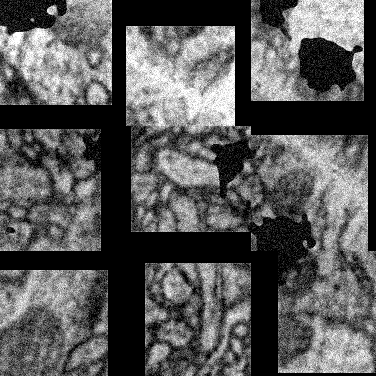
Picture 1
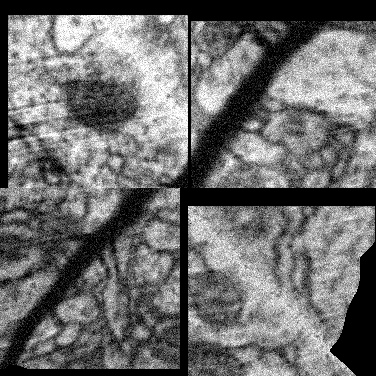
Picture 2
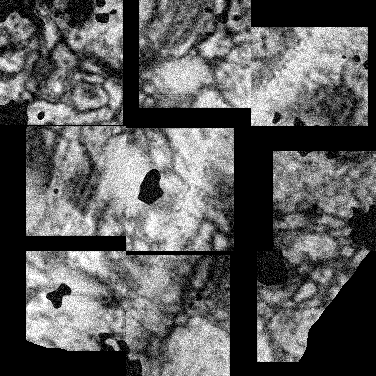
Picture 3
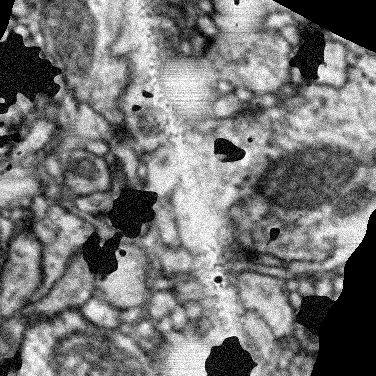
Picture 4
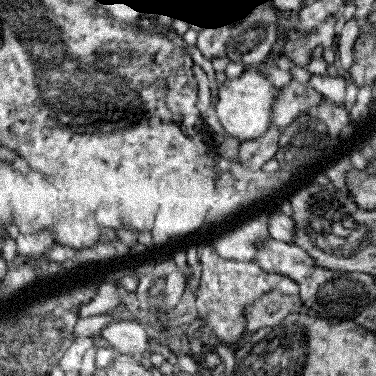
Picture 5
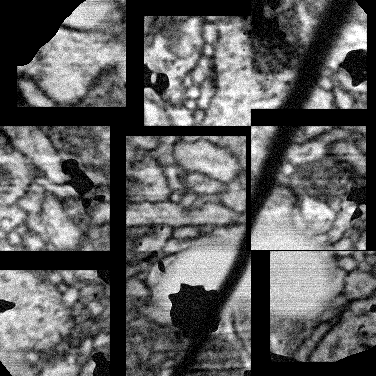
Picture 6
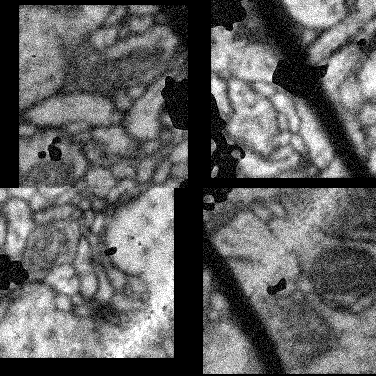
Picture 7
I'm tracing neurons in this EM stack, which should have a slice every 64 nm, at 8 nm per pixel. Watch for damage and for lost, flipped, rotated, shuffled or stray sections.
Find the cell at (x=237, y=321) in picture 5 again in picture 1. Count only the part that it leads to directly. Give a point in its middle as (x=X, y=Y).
(x=236, y=279)

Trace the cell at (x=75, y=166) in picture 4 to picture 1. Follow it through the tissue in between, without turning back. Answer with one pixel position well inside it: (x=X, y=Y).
(x=174, y=286)

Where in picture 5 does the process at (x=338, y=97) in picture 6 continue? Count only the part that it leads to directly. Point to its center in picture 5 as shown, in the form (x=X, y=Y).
(x=279, y=78)

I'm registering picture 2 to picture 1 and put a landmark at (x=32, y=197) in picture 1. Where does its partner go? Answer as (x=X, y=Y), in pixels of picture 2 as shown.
(x=43, y=209)

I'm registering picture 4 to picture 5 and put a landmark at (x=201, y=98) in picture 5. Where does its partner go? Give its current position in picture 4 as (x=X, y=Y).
(x=274, y=260)

